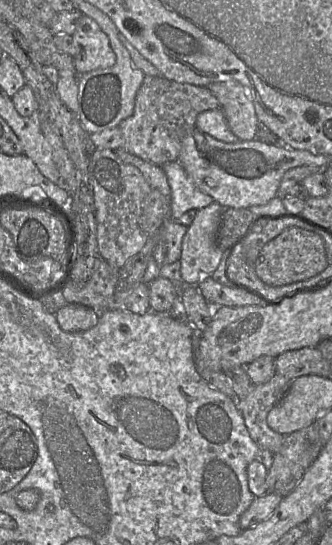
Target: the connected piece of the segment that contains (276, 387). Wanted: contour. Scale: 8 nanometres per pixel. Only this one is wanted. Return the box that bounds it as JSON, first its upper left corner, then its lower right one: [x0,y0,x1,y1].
[237,374,291,453]

